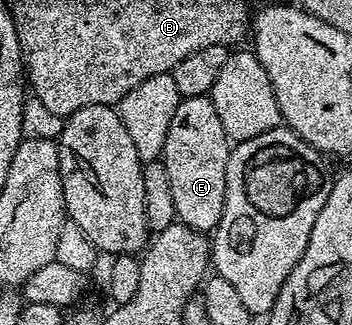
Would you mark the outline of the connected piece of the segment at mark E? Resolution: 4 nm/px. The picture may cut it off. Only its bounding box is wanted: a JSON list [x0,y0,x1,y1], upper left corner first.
[161,95,231,234]

